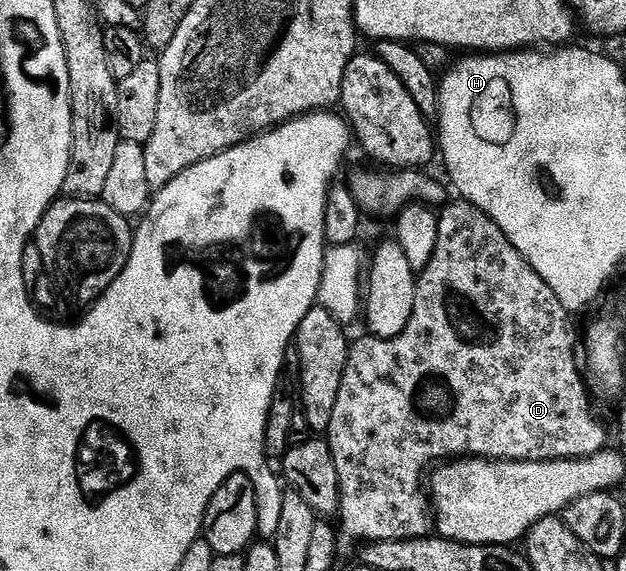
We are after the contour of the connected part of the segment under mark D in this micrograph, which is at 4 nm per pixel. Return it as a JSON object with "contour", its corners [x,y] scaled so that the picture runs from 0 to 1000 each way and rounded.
{"contour":[[[714,352],[700,375],[696,441],[668,487],[668,510],[652,574],[645,574],[645,581],[631,592],[583,588],[559,608],[550,665],[543,665],[543,694],[537,694],[537,715],[530,722],[530,743],[524,755],[524,776],[537,813],[545,926],[550,935],[553,926],[556,940],[573,942],[573,951],[578,953],[644,949],[647,942],[682,940],[695,926],[696,909],[677,839],[688,818],[708,806],[780,802],[791,809],[887,809],[909,802],[942,802],[952,792],[970,786],[968,746],[955,734],[955,725],[942,706],[946,683],[927,625],[927,578],[917,573],[911,557],[915,557],[912,545],[895,532],[895,518],[888,518],[888,511],[869,497],[863,476],[856,476],[856,469],[850,469],[850,462],[843,462],[843,455],[824,441],[818,420],[799,406],[799,399],[780,377],[767,371],[767,364],[752,354]]]}

